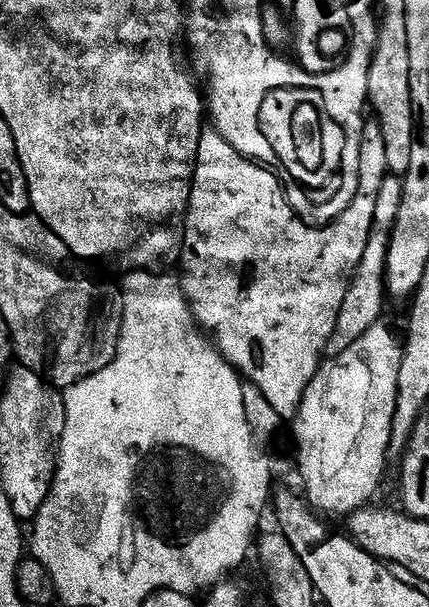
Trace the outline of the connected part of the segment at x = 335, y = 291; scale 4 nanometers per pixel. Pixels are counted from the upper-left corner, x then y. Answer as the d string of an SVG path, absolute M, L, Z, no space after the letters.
M374 120L364 121L363 139L359 145L359 179L353 200L333 221L326 224L308 224L291 207L289 200L283 195L283 185L279 183L279 178L272 170L260 166L252 158L247 158L241 152L237 152L237 148L233 148L233 144L229 144L229 140L225 140L225 136L221 136L221 132L217 132L214 128L204 128L199 132L195 170L191 174L191 191L187 201L187 215L183 217L183 252L181 255L183 295L187 297L187 303L195 321L215 343L215 349L222 354L230 366L235 367L244 379L254 382L255 386L260 389L261 396L265 396L265 400L269 400L269 404L273 404L273 408L277 408L279 414L294 415L307 387L307 381L313 376L313 372L319 369L320 361L325 354L326 341L330 339L342 300L345 299L345 292L350 287L351 278L356 275L362 252L365 250L377 192L380 191L381 182L388 175L389 171L385 164L385 139L381 136L381 128Z

